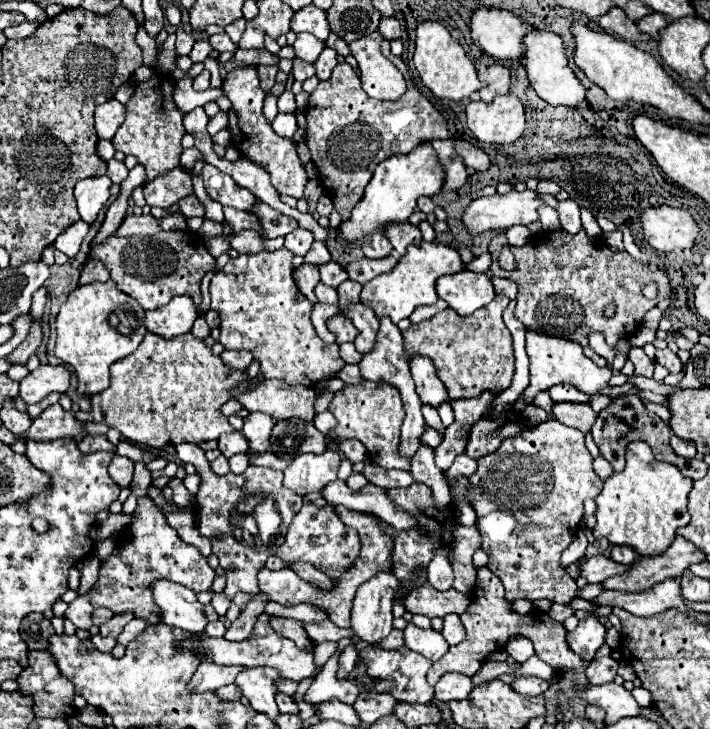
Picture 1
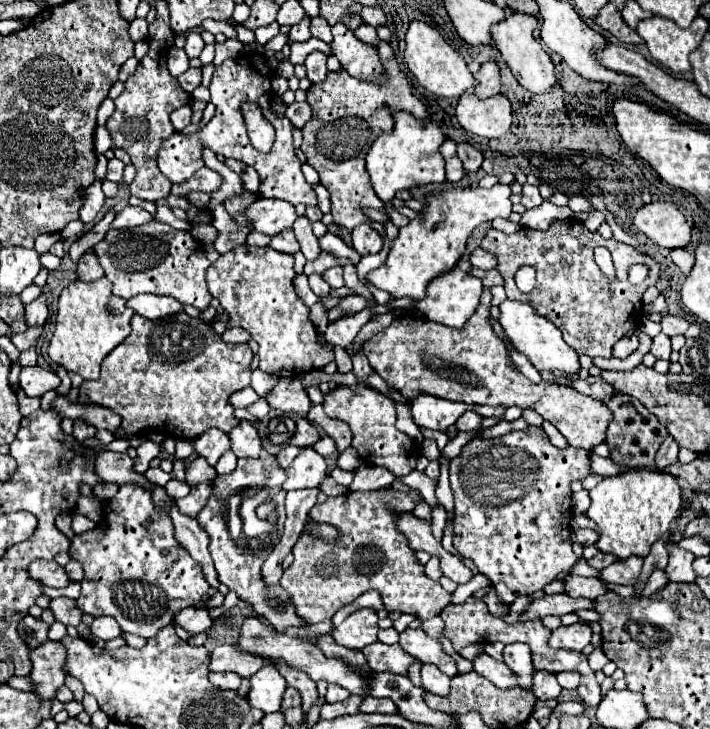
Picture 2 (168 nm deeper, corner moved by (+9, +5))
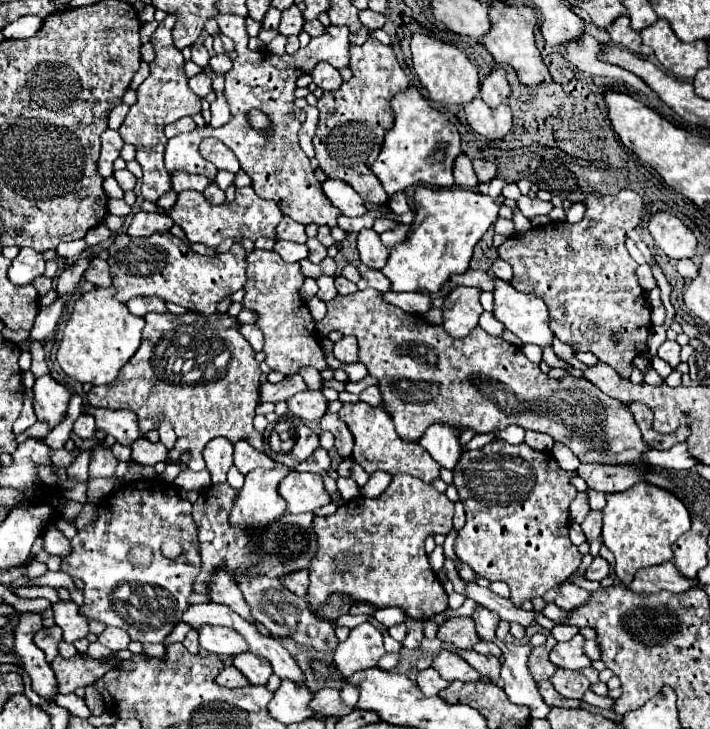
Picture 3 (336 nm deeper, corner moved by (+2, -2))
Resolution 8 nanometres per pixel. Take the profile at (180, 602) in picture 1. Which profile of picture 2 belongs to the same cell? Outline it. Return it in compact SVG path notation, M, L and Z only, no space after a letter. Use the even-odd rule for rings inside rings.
M187 607L183 611L179 611L175 615L175 621L191 635L199 635L199 633L207 633L213 627L213 619L207 613L207 609L195 609L195 607Z

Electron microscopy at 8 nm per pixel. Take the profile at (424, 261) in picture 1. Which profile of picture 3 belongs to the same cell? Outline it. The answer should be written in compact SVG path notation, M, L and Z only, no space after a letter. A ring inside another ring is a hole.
M418 186L414 192L416 220L410 226L406 242L390 250L390 258L382 268L382 274L390 280L394 292L426 290L436 294L450 280L452 274L468 270L472 248L486 234L486 230L498 220L502 198L490 198L486 194L466 188L428 188Z

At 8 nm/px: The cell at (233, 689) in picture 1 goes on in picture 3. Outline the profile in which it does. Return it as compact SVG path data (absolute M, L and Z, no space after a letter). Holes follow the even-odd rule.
M226 666L226 668L218 674L216 682L218 682L220 686L224 686L224 688L242 688L242 686L248 686L246 676L242 676L242 672L238 672L234 666Z

